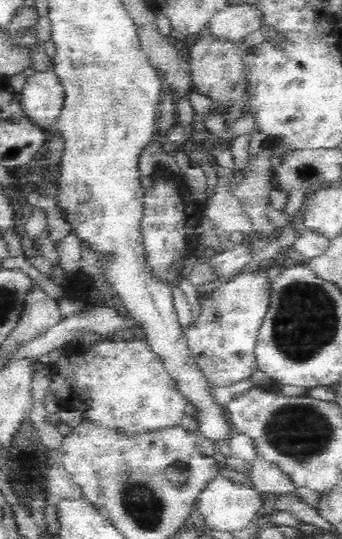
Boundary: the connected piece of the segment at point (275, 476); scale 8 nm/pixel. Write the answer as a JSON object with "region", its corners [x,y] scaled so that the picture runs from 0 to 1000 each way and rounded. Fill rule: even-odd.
{"region":[[[754,850],[731,857],[719,876],[734,883],[734,894],[746,907],[763,915],[836,918],[868,907],[868,898],[839,876],[822,872],[822,865],[804,857]]]}

